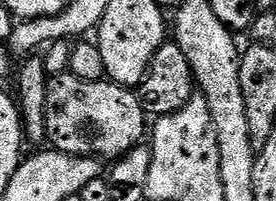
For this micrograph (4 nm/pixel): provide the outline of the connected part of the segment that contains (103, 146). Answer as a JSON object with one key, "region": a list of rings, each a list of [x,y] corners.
{"region":[[[69,74],[51,75],[46,107],[46,138],[53,151],[113,162],[128,150],[139,147],[147,132],[146,111],[131,89],[112,84],[105,78],[84,82]]]}

